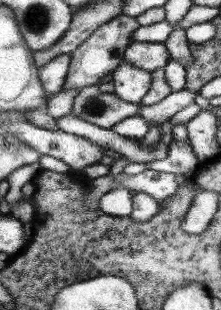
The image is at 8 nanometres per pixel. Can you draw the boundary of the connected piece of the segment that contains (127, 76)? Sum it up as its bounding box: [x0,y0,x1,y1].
[112,61,151,104]

